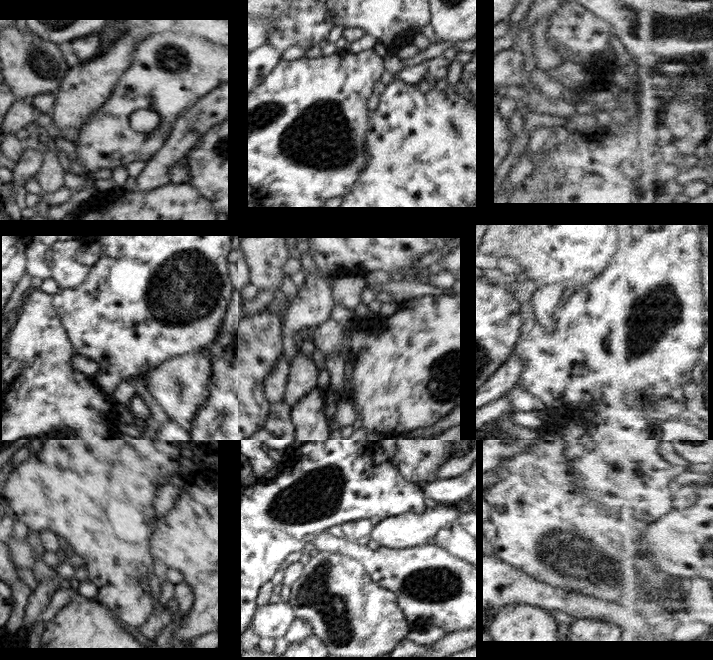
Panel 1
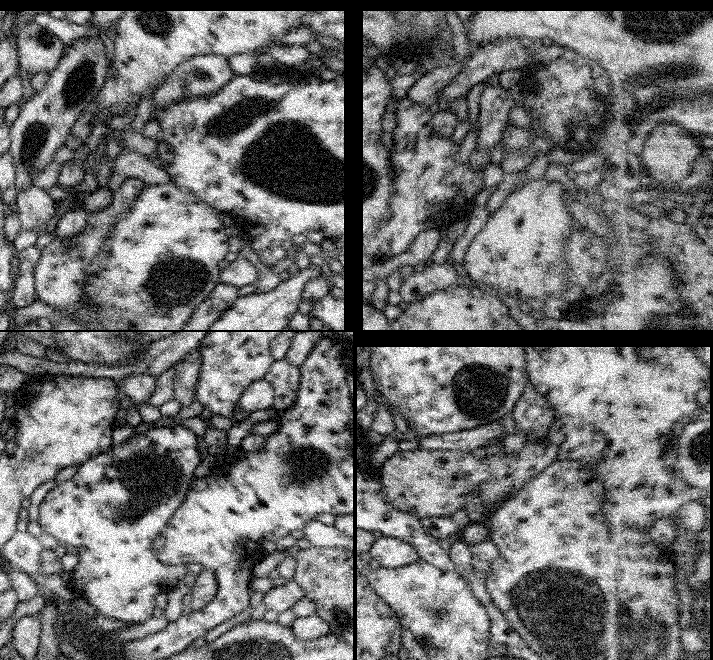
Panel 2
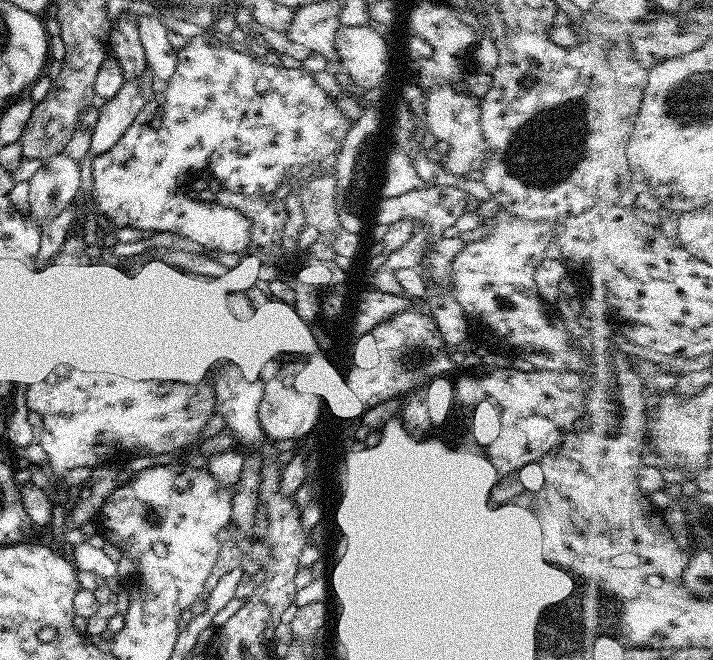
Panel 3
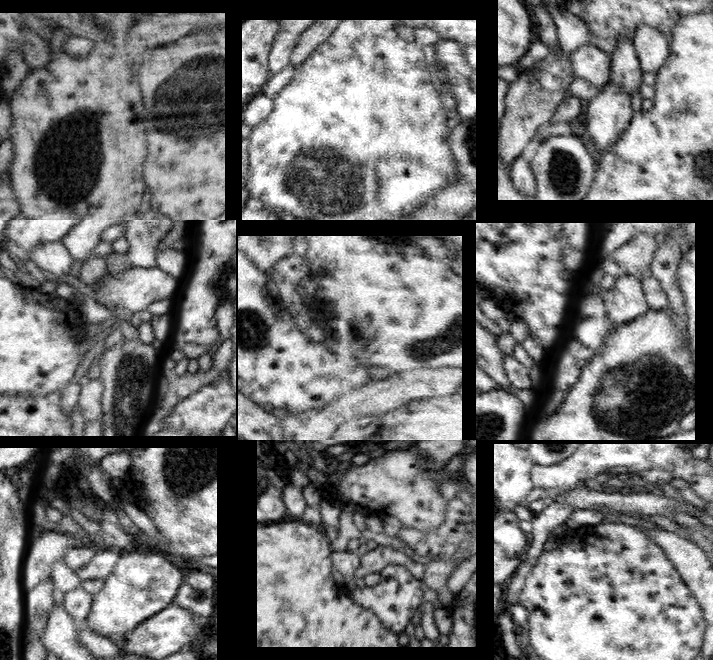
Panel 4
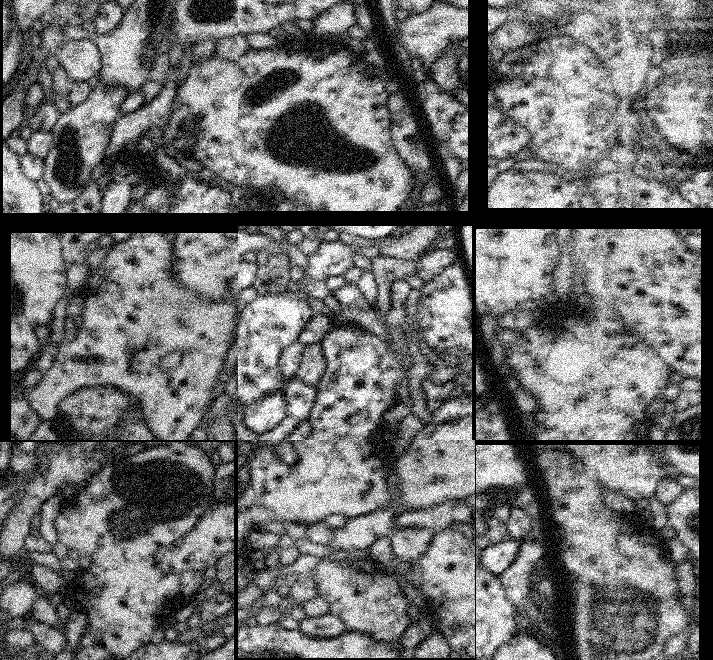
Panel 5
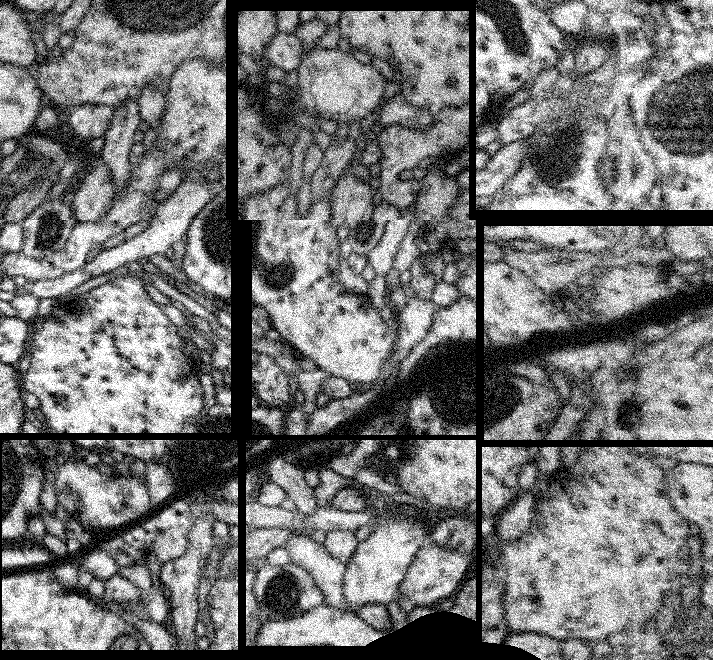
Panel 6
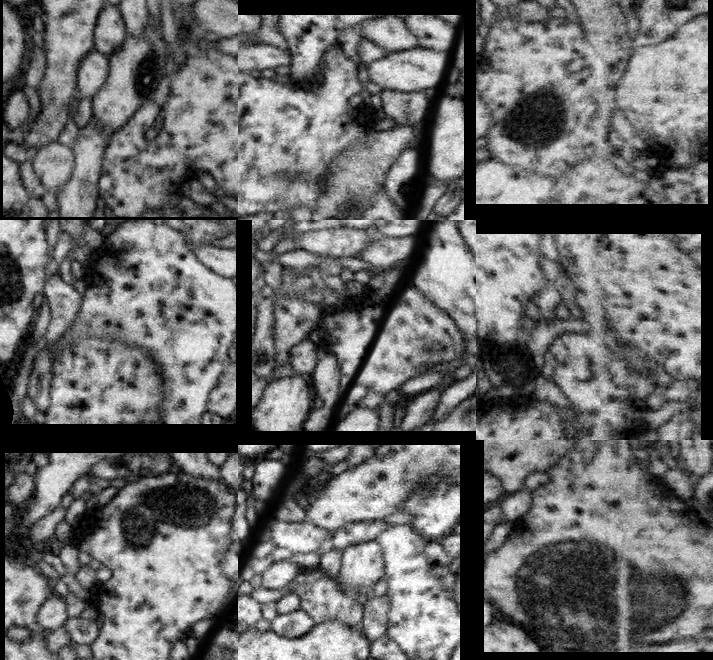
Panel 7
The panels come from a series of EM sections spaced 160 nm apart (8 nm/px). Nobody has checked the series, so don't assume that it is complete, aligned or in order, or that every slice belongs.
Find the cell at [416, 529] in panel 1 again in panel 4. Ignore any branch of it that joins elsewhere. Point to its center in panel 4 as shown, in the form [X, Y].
[143, 583]

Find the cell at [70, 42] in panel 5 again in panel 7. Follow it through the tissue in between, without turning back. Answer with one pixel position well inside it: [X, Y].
[92, 69]

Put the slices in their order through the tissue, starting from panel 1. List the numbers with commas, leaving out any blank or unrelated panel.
1, 2, 5, 7, 3, 4, 6

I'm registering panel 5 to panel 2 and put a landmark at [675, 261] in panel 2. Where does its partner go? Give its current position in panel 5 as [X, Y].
[652, 259]

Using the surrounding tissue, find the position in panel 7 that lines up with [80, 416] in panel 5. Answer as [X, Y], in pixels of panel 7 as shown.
[78, 395]

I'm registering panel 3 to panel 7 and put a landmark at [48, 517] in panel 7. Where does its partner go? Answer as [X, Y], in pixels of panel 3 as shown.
[53, 511]

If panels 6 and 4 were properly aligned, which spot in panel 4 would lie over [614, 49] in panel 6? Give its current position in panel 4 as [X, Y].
[115, 44]

